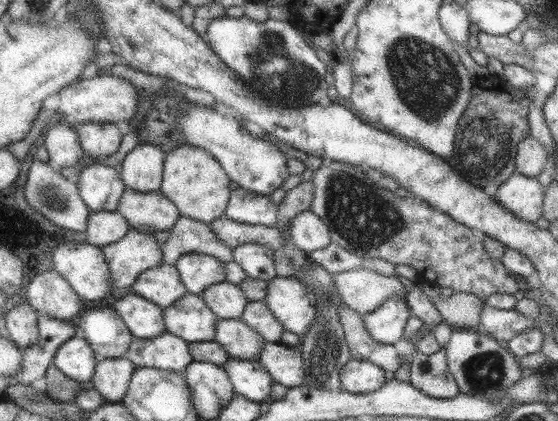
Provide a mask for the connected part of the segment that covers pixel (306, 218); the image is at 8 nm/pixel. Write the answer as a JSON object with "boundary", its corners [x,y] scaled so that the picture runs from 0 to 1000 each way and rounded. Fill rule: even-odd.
{"boundary":[[[556,496],[538,501],[516,532],[520,572],[550,603],[591,575],[588,539]]]}

